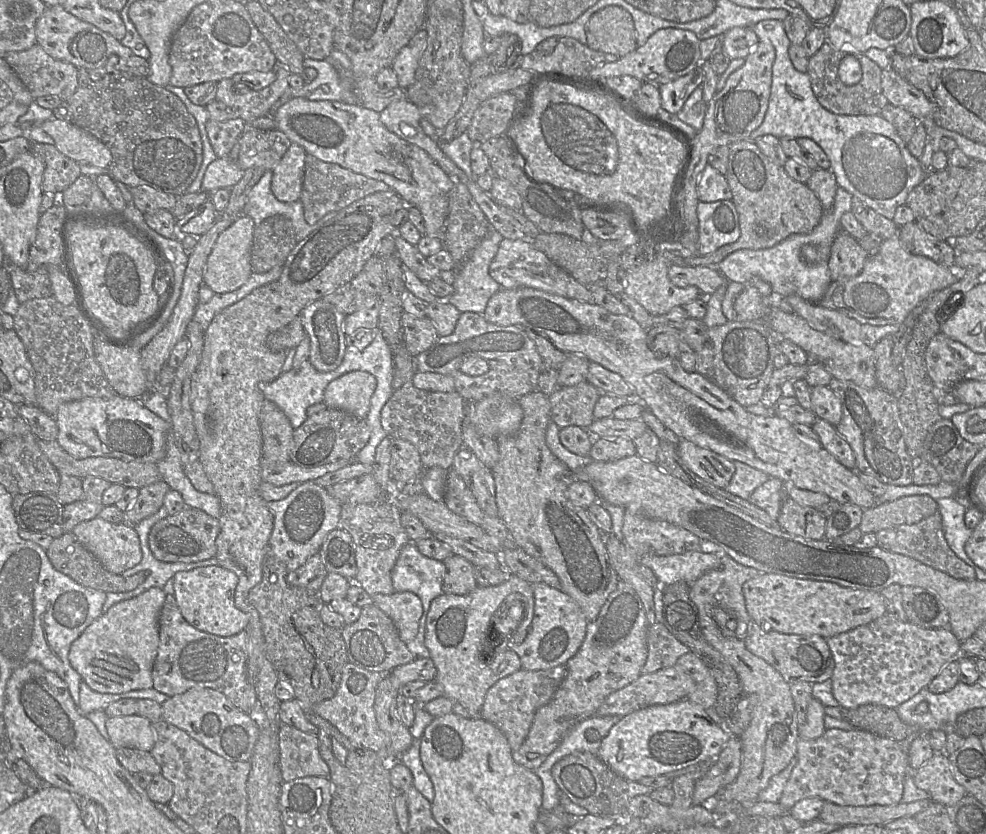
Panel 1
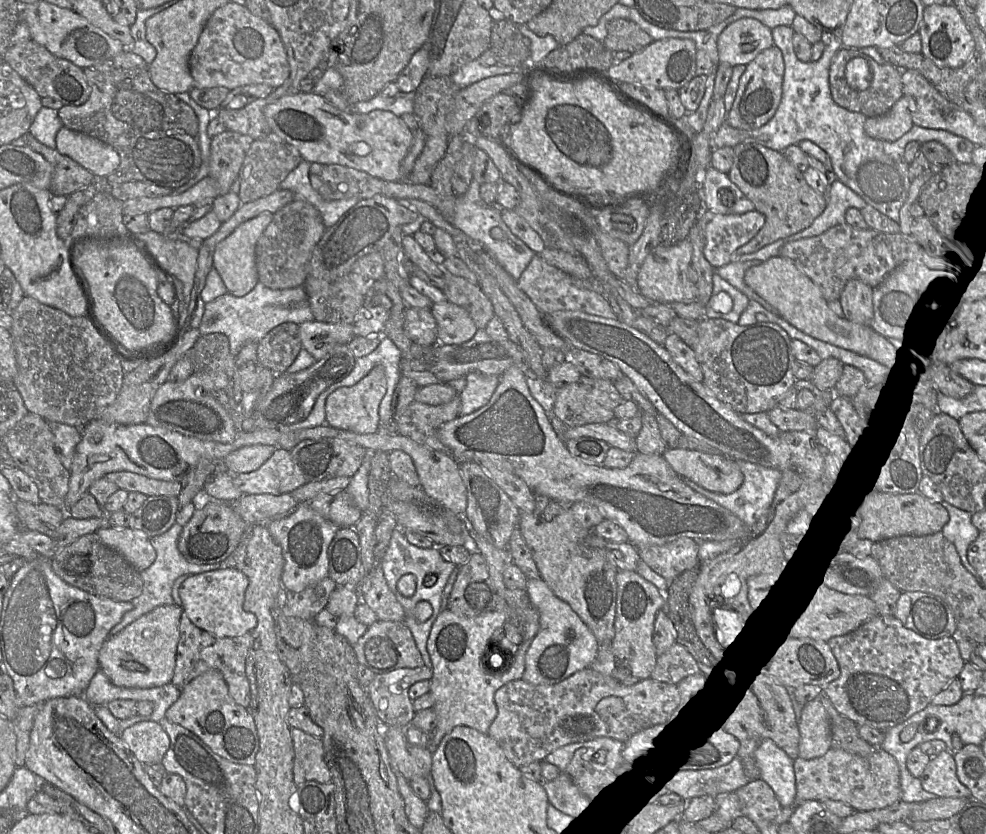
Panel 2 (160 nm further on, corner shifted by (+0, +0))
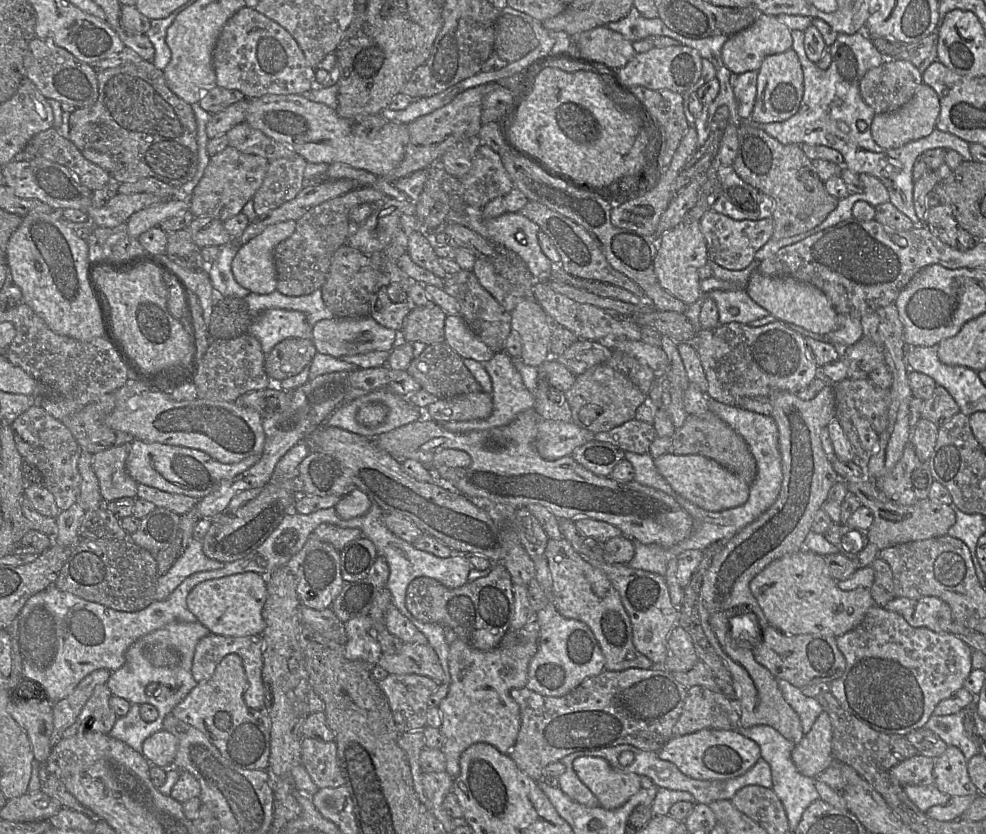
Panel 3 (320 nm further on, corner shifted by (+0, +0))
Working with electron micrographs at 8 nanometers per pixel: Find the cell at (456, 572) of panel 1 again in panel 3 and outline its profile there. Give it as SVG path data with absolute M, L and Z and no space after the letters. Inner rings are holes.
M493 562L487 576L467 582L455 589L447 588L435 579L418 577L407 588L406 607L417 620L423 623L439 624L444 628L451 628L469 646L488 651L500 645L509 631L514 616L513 580L510 573L501 562Z

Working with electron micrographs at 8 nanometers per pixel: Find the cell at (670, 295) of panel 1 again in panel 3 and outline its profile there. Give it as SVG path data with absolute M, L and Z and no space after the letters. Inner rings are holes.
M699 221L682 222L658 237L654 269L660 285L676 298L689 305L701 296L699 270L709 261L707 244Z

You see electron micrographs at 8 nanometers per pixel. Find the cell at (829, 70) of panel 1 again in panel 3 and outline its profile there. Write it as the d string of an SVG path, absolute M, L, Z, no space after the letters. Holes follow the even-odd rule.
M885 59L879 66L866 72L859 84L863 101L870 106L876 114L890 113L907 104L922 83L922 73L912 63L900 59Z

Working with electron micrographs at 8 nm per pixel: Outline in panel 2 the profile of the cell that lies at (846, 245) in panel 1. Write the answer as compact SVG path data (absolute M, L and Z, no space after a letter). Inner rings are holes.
M851 279L842 290L839 300L846 319L870 326L874 316L873 288L860 280Z

